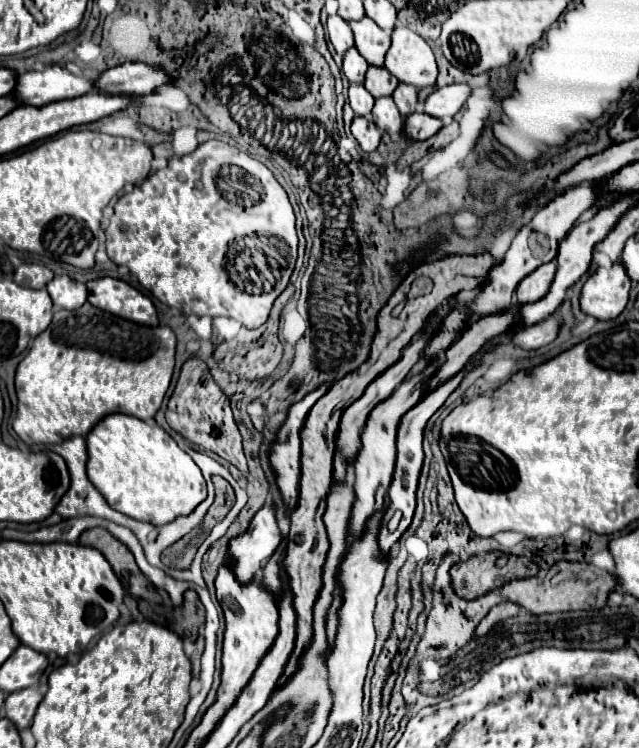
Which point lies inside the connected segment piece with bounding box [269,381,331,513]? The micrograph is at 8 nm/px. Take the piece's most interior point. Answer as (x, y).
(284, 452)

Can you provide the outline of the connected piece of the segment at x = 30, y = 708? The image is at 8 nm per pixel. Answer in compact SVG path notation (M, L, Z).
M25 688L9 693L5 699L5 717L17 725L19 731L29 729L35 709L41 703L41 695L35 689Z

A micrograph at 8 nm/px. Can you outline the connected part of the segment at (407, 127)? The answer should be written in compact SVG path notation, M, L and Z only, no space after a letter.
M411 113L409 117L405 117L403 123L403 135L411 141L425 141L431 135L435 135L441 129L441 121L437 117L429 117L427 113Z

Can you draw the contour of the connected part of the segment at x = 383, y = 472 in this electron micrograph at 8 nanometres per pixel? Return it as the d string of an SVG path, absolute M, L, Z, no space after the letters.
M443 353L437 355L435 359L431 359L427 365L423 365L417 373L411 373L409 377L405 377L405 381L391 393L391 397L387 397L385 401L377 403L373 407L373 411L369 413L369 419L365 421L363 429L361 429L361 449L357 451L353 469L355 469L355 493L357 493L357 501L353 505L353 513L351 513L351 523L349 523L349 541L353 537L357 537L363 529L363 523L367 521L367 517L381 509L383 499L387 495L387 489L391 485L391 477L393 477L393 467L395 467L395 437L397 437L397 425L399 419L403 417L403 413L407 413L415 403L419 403L423 399L423 393L427 391L429 379L433 377L433 373L437 373L437 369L441 367L441 363L445 361Z

